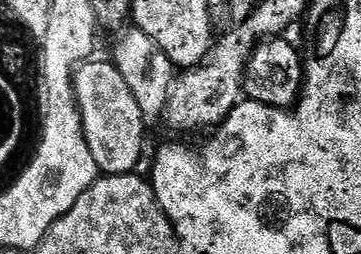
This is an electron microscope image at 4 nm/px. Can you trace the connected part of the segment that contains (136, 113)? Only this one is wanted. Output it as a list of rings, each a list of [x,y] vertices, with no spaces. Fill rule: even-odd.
[[[107,58],[97,59],[87,60],[73,72],[75,97],[83,116],[83,136],[100,173],[109,176],[120,176],[122,172],[134,173],[143,156],[143,135],[147,132],[148,121],[117,65]]]

